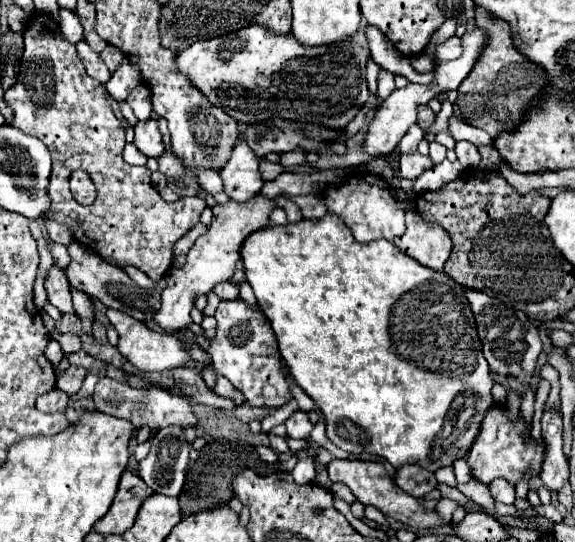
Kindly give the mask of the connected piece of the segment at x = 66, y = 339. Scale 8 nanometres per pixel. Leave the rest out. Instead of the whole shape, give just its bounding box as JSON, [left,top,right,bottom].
[51,331,81,355]

